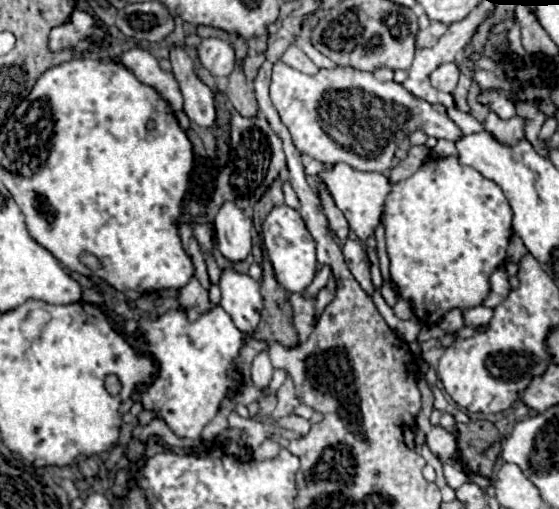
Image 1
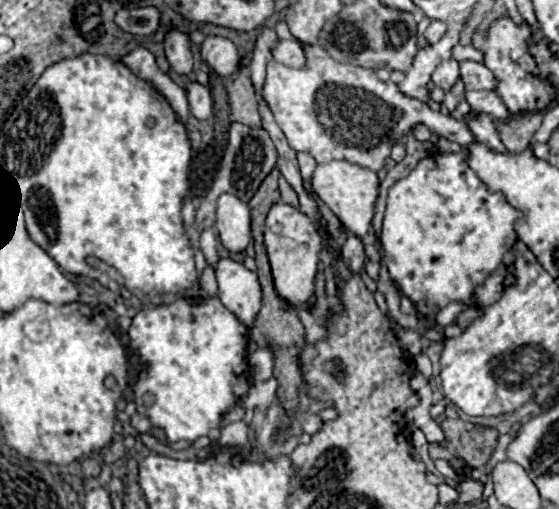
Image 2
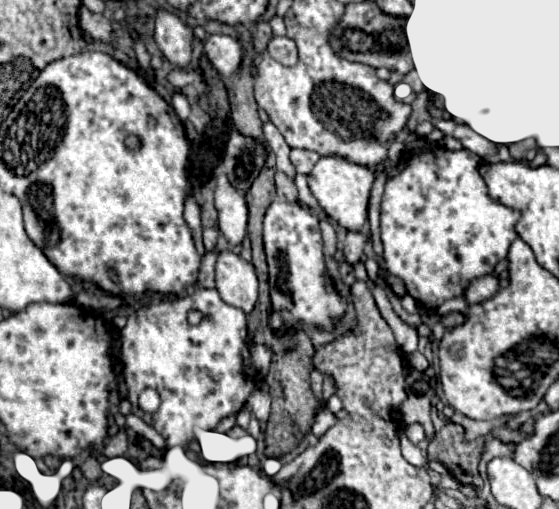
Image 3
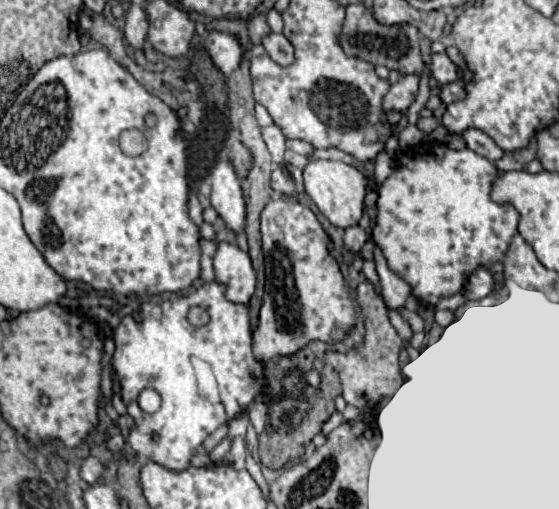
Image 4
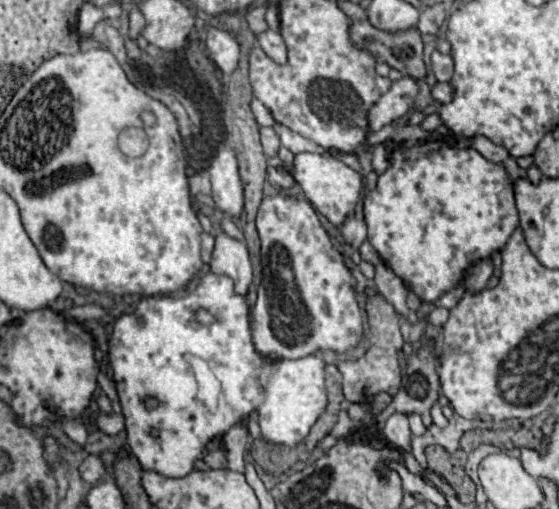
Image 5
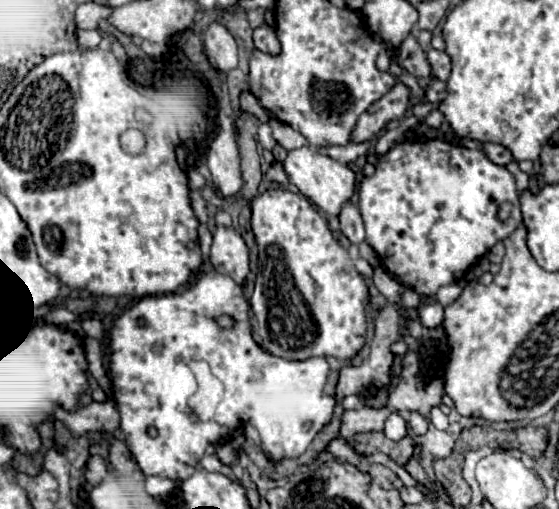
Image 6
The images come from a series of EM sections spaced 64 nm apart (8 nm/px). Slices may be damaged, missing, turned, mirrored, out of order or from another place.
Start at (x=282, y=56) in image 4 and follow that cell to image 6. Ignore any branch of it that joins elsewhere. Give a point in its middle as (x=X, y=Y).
(x=265, y=40)

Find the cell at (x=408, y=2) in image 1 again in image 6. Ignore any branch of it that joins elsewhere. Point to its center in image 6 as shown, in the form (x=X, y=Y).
(x=390, y=18)

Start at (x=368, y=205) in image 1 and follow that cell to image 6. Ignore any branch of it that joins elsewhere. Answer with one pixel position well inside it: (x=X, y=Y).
(x=323, y=179)

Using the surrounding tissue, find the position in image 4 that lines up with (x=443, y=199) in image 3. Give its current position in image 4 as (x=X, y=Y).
(x=443, y=199)

